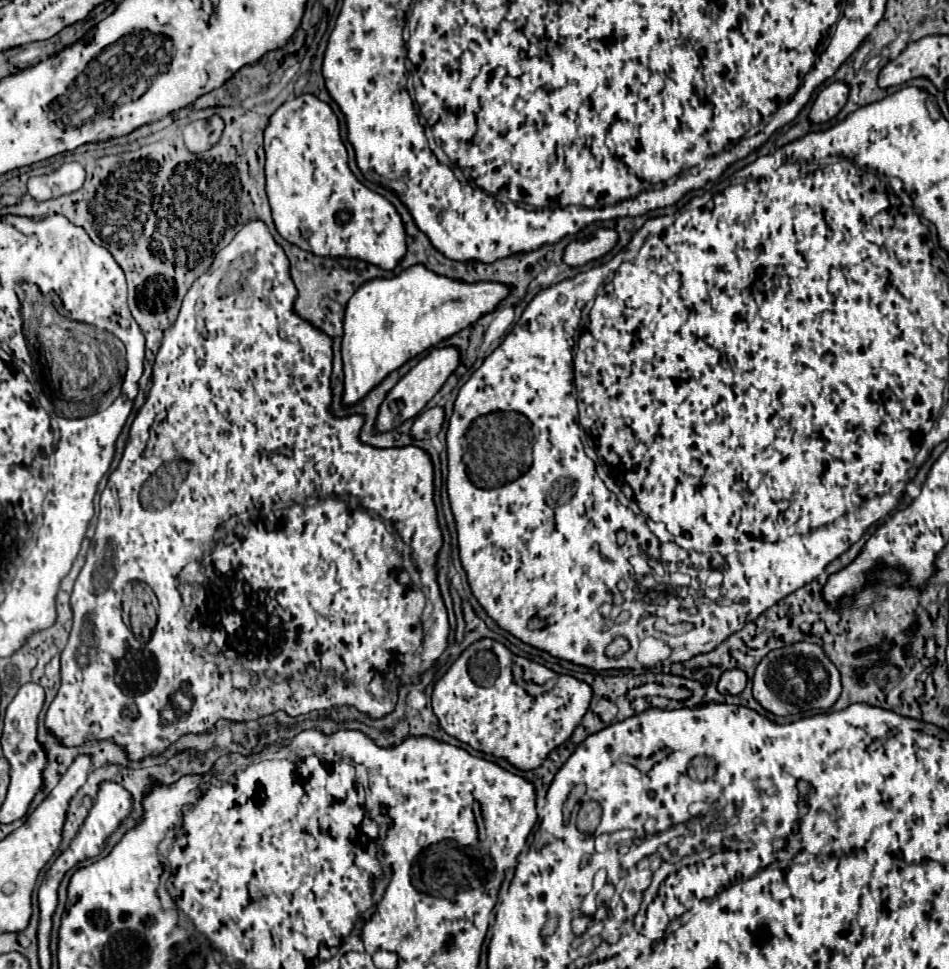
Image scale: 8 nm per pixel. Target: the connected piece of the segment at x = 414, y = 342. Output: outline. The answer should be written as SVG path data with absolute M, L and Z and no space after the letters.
M415 265L393 279L363 283L345 309L345 335L341 343L345 371L343 403L355 405L405 361L495 311L509 297L509 291L511 287L503 283L457 283L435 275L423 265Z

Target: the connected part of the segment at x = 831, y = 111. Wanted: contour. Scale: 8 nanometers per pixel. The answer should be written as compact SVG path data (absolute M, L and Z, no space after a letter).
M831 83L827 85L815 99L811 111L809 111L809 121L811 123L827 123L833 119L847 103L849 87L845 83Z

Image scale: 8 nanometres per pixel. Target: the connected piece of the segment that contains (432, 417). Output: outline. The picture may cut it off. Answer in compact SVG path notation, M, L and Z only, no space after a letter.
M433 407L433 409L425 409L421 415L415 417L415 423L413 423L413 437L415 439L431 439L435 437L439 431L441 431L441 425L443 425L443 419L445 419L445 409L443 407Z

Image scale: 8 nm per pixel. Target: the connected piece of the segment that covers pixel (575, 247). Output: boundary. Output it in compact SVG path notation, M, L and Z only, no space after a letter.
M597 229L589 239L585 241L573 241L567 245L563 261L571 267L581 267L589 261L601 259L603 255L607 255L615 245L617 245L617 231L613 229Z

